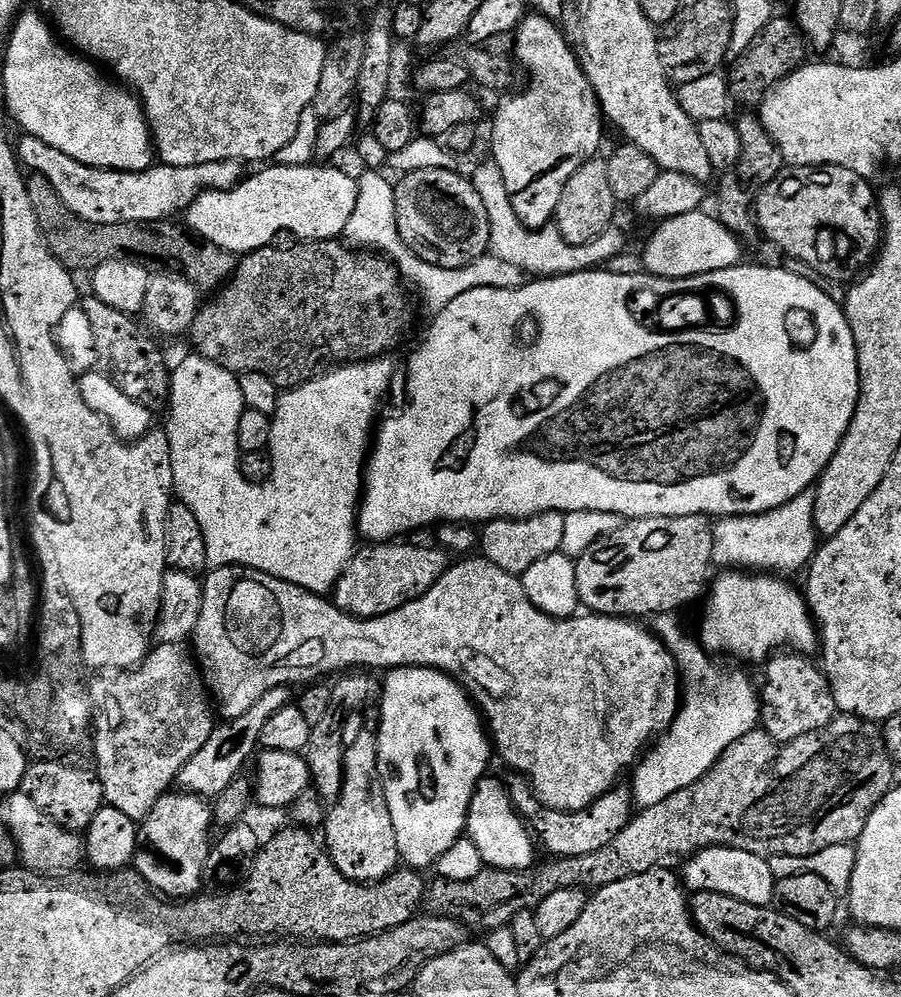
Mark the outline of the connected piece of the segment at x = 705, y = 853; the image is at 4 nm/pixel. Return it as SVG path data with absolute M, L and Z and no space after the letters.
M733 848L702 850L683 865L682 880L693 893L717 892L754 906L771 905L776 894L777 879L770 870L768 860L758 854Z

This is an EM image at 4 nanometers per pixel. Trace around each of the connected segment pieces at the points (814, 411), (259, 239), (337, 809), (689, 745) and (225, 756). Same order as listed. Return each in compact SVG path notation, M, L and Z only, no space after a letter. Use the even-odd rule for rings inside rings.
M737 266L707 272L701 276L691 276L685 280L663 280L660 276L641 274L638 276L619 276L605 270L591 270L570 273L551 278L536 278L526 282L521 288L514 290L498 290L497 288L479 288L470 290L466 294L456 296L450 306L435 313L432 324L432 333L420 344L420 349L408 360L408 401L404 409L397 416L385 415L379 421L374 432L374 443L370 449L370 455L366 465L366 479L360 501L358 513L358 532L368 542L392 542L397 538L404 538L407 532L416 532L419 528L428 528L431 524L443 526L445 524L463 524L468 526L483 526L490 520L525 520L531 516L537 516L543 512L581 512L582 510L598 510L599 512L617 512L625 518L639 518L641 516L707 516L709 518L723 518L726 516L760 516L763 512L769 512L780 506L786 506L798 494L809 491L819 481L820 476L826 470L826 466L836 456L840 443L848 428L852 425L852 419L856 413L856 403L860 398L860 362L854 334L850 328L850 322L846 318L843 307L828 295L823 287L819 288L816 280L808 280L788 271L787 267L780 268L744 268ZM707 284L724 284L724 288L732 288L736 292L736 300L740 300L740 309L744 312L744 324L736 328L736 332L727 332L725 336L683 336L679 330L672 332L655 332L647 328L638 317L632 313L628 300L635 296L644 296L648 304L656 304L659 300L668 300L672 310L679 310L682 306L682 293L684 288L704 288Z
M291 164L264 166L257 176L249 175L235 188L228 188L224 192L204 192L188 208L187 231L209 244L222 246L222 250L230 250L237 254L256 252L271 245L279 232L293 232L297 236L295 239L300 242L335 240L343 237L346 222L350 222L350 214L354 214L360 198L357 177L347 176L340 168L332 168L336 166L316 167Z
M364 732L344 749L344 788L336 804L327 811L323 839L340 873L356 884L379 884L401 867L398 838L390 806L386 802L382 766L378 762L377 733Z
M663 612L650 620L651 631L668 647L680 671L682 703L667 732L651 745L652 753L639 761L640 769L630 783L632 799L641 809L658 806L670 794L694 786L738 738L757 731L762 720L762 696L757 685L756 688L752 685L742 669L723 668L682 617L675 612Z
M288 686L269 690L262 694L262 698L258 698L258 702L254 702L254 706L250 706L250 710L246 710L246 714L242 714L242 718L234 718L215 728L206 746L202 746L202 750L198 750L198 754L194 754L194 758L190 758L190 762L186 762L180 771L179 787L205 798L219 798L235 780L241 779L243 772L240 771L247 766L252 755L252 759L257 755L261 747L262 730L266 730L266 724L270 718L274 718L274 714L278 714L278 710L293 703L292 692L293 689Z

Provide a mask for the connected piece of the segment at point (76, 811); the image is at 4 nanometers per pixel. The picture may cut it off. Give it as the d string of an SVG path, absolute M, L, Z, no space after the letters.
M44 760L41 764L33 763L28 770L26 784L35 804L47 816L77 834L87 833L95 816L106 807L104 787L100 777L91 767L89 768L75 768L72 764L59 764L56 760Z

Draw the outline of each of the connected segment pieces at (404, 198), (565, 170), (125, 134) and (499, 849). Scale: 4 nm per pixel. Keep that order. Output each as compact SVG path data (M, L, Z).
M446 169L405 172L395 185L396 217L404 245L441 270L465 268L489 255L490 219L485 203L467 175Z
M532 15L515 33L514 49L515 63L528 71L528 89L501 99L492 124L490 156L502 170L514 213L525 227L538 229L553 223L566 182L586 161L597 159L606 117L565 33L547 16Z
M21 11L15 21L17 24L8 40L8 49L4 52L7 115L13 121L16 119L27 135L42 138L42 142L50 142L54 150L62 150L62 154L70 154L70 158L86 166L113 168L119 172L141 172L153 167L154 141L152 129L144 117L144 105L127 87L113 82L107 75L104 77L100 73L103 71L93 61L62 42L53 25L43 15L40 17L38 13L28 11Z
M485 778L476 786L468 811L467 839L478 846L485 865L498 870L526 870L537 863L538 844L525 819L512 805L505 781Z

